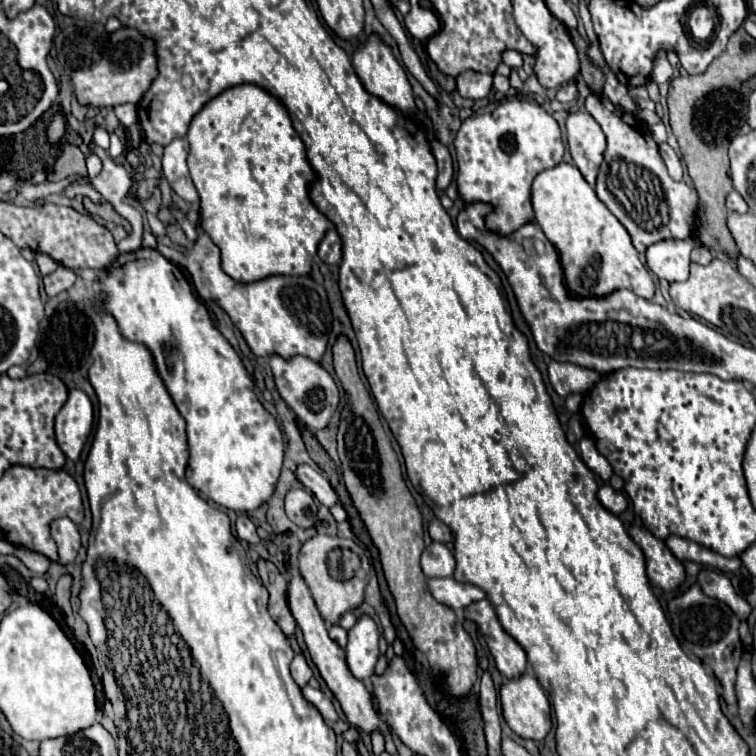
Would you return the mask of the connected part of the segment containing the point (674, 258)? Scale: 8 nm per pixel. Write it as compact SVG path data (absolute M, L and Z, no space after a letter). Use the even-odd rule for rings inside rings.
M667 239L653 243L645 253L647 265L659 279L665 279L669 283L687 281L689 265L691 265L689 255L693 247L695 247L693 239L687 241Z

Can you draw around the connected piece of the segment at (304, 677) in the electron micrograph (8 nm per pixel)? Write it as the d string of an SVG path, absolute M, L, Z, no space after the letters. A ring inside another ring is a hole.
M297 653L297 655L295 655L291 675L293 675L293 679L297 681L297 685L299 685L299 687L307 685L307 683L309 683L309 679L313 677L313 671L311 671L311 667L307 665L307 661L305 661L303 653Z

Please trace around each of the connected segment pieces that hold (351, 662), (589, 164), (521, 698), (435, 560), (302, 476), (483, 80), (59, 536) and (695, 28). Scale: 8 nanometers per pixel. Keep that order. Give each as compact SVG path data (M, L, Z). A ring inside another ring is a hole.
M361 615L357 623L349 629L349 641L345 645L349 671L365 681L371 677L377 657L379 657L379 631L369 615Z
M585 111L569 113L565 127L567 127L567 145L573 163L579 167L585 181L593 187L607 147L605 133L601 131L599 123Z
M529 673L501 687L501 707L507 725L523 739L543 741L551 731L549 699Z
M431 543L421 555L425 577L451 577L455 573L455 557L443 543Z
M299 465L297 475L299 475L299 481L301 481L307 489L313 491L313 495L317 497L317 501L319 501L321 505L325 505L325 507L329 507L329 509L335 507L335 505L339 505L339 497L337 497L337 493L335 493L335 489L331 487L327 475L317 473L317 471L313 471L313 469L307 467L307 465Z
M465 71L457 77L457 91L461 93L461 97L467 97L467 99L487 97L491 87L493 87L493 75L491 73Z
M55 519L51 523L51 537L55 539L57 549L59 549L57 563L59 565L73 563L75 557L77 557L77 551L81 547L79 531L77 531L75 523L71 519Z
M697 7L689 15L689 29L697 41L707 41L715 29L713 17L705 17L705 7Z

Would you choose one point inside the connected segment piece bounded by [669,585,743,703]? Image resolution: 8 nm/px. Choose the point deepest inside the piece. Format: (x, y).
(705, 627)

